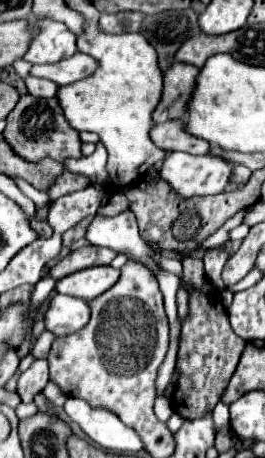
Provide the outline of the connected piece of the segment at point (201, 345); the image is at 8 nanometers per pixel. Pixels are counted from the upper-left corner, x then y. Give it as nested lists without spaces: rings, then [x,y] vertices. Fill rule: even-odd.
[[[183,258],[183,276],[181,282],[189,294],[189,312],[183,320],[183,334],[181,334],[181,346],[177,356],[175,370],[179,372],[179,382],[173,390],[173,410],[185,418],[195,420],[205,416],[209,410],[215,408],[215,404],[221,400],[221,394],[225,392],[227,382],[231,380],[239,356],[243,352],[243,340],[233,334],[227,318],[227,310],[219,298],[215,298],[215,292],[219,292],[211,280],[205,276],[203,260],[201,258]]]

